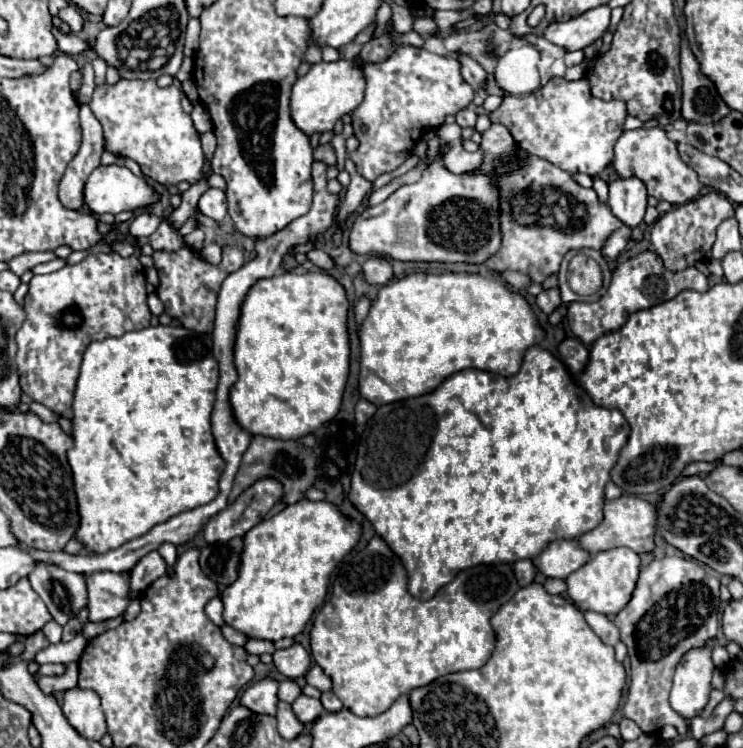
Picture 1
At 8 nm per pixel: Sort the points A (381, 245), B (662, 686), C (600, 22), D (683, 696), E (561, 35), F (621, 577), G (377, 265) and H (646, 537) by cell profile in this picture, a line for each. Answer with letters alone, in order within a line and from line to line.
A
B
C E
D
F
G
H

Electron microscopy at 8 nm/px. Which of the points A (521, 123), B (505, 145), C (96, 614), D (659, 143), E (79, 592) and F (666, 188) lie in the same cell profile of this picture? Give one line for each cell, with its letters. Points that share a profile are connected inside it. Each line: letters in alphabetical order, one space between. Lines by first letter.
A
B
C
D F
E

